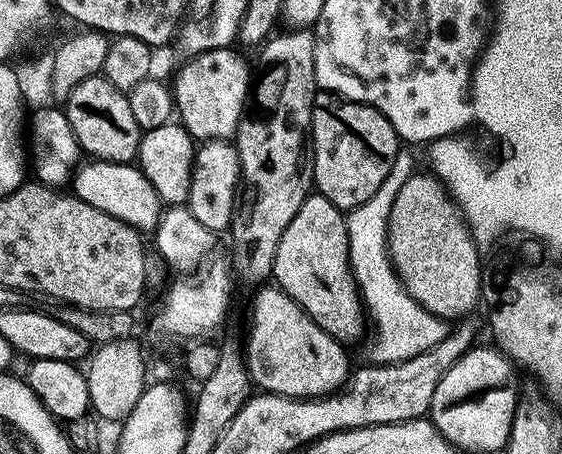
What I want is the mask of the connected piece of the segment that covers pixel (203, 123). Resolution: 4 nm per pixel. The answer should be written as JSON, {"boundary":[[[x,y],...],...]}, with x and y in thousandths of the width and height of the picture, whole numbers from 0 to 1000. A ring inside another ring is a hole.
{"boundary":[[[415,106],[372,108],[336,128],[338,134],[306,176],[313,258],[354,313],[400,311],[415,304],[431,269],[448,196],[448,152]]]}

